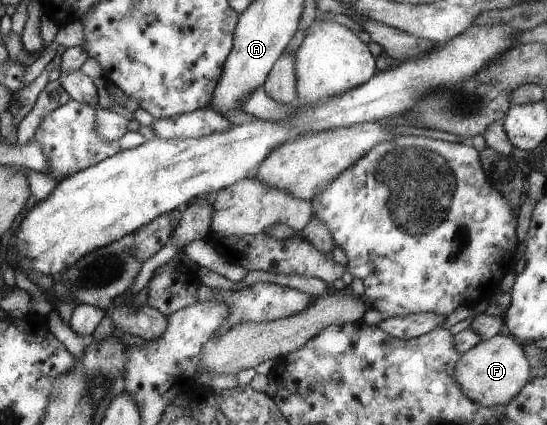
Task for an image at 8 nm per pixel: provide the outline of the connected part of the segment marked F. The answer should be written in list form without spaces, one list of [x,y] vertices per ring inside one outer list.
[[[498,333],[462,354],[457,360],[454,376],[470,400],[485,407],[506,406],[531,379],[530,361],[512,335]]]

